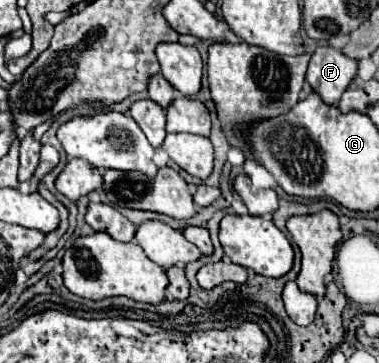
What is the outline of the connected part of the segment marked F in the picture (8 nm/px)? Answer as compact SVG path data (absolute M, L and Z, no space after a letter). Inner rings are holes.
M322 45L312 53L306 79L312 89L330 105L334 105L344 89L352 83L358 71L358 61L344 55L342 49Z

